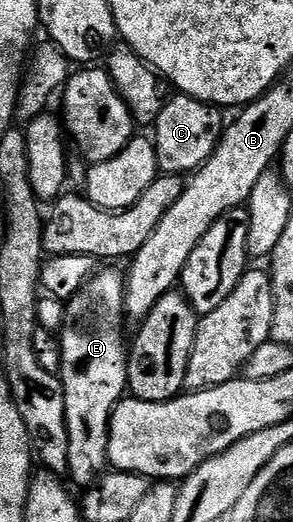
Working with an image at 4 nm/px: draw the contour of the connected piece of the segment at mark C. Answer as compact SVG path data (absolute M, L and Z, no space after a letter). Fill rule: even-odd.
M174 94L160 110L160 118L152 125L152 139L159 169L166 174L193 174L212 158L222 138L223 113L213 104L205 104L191 96Z

